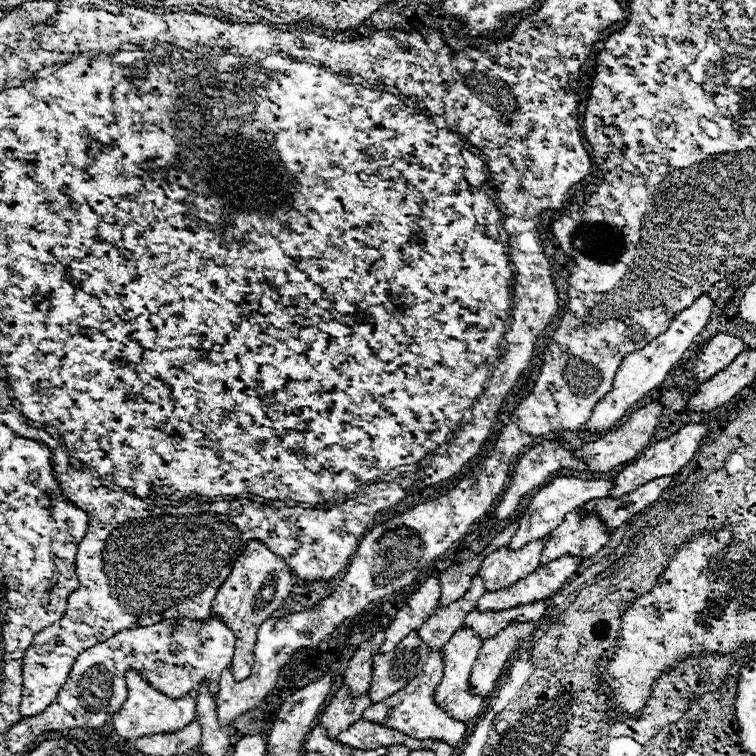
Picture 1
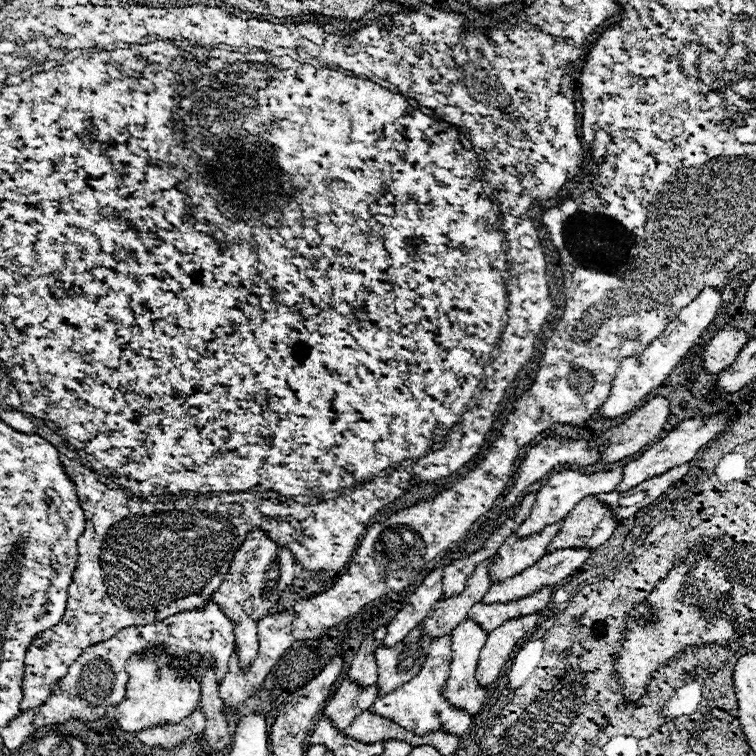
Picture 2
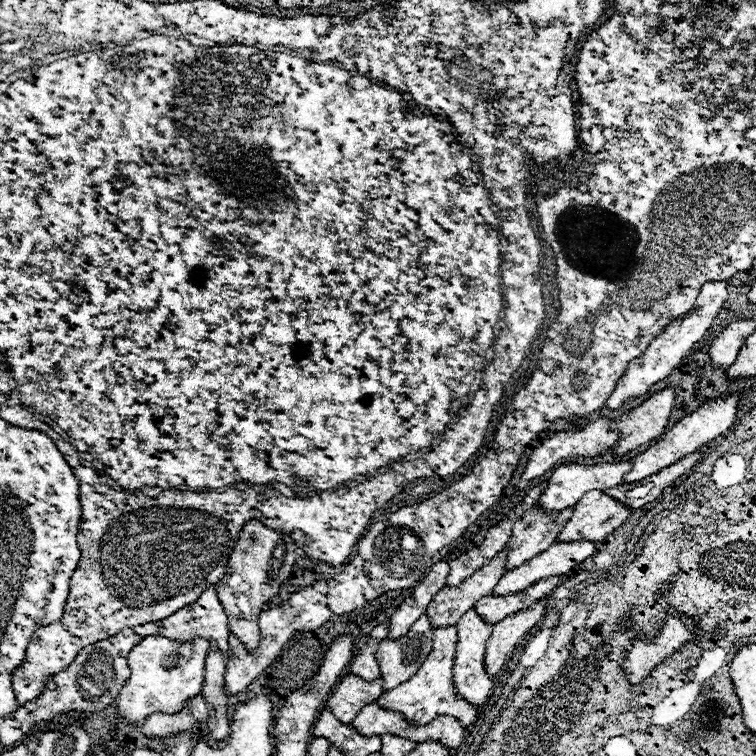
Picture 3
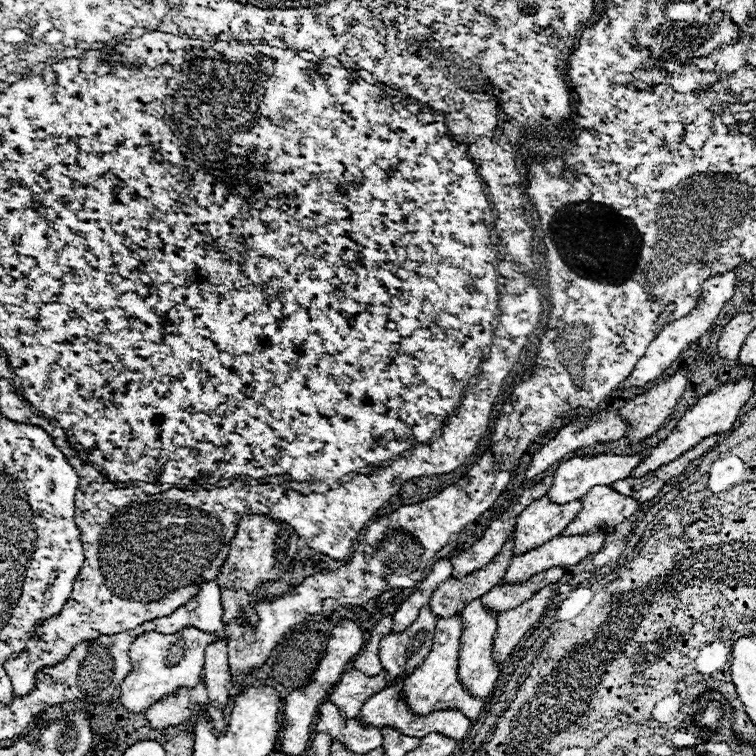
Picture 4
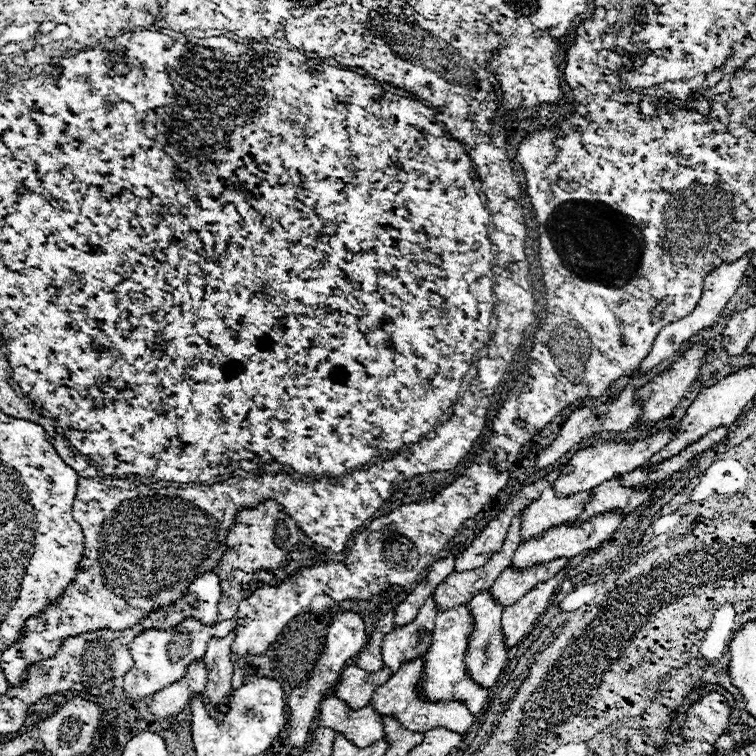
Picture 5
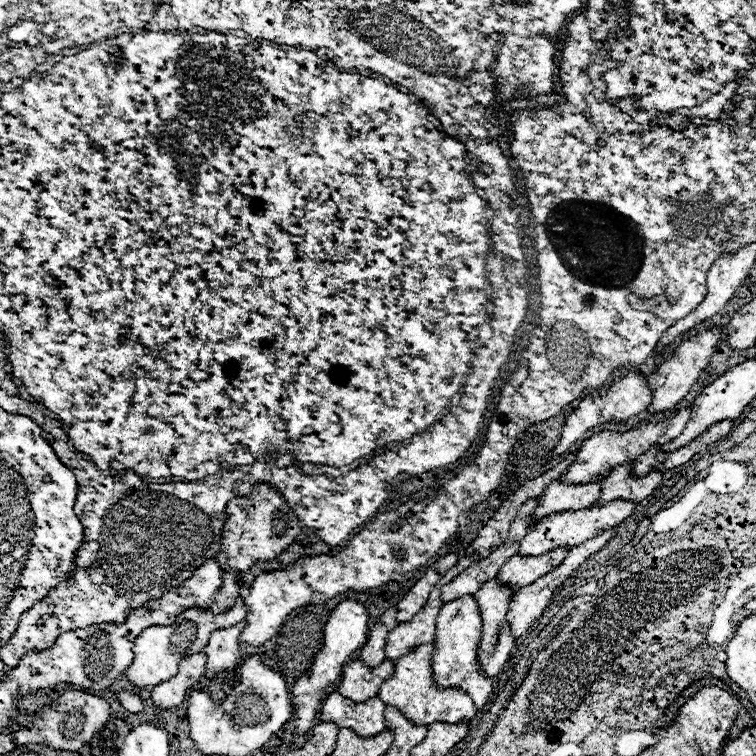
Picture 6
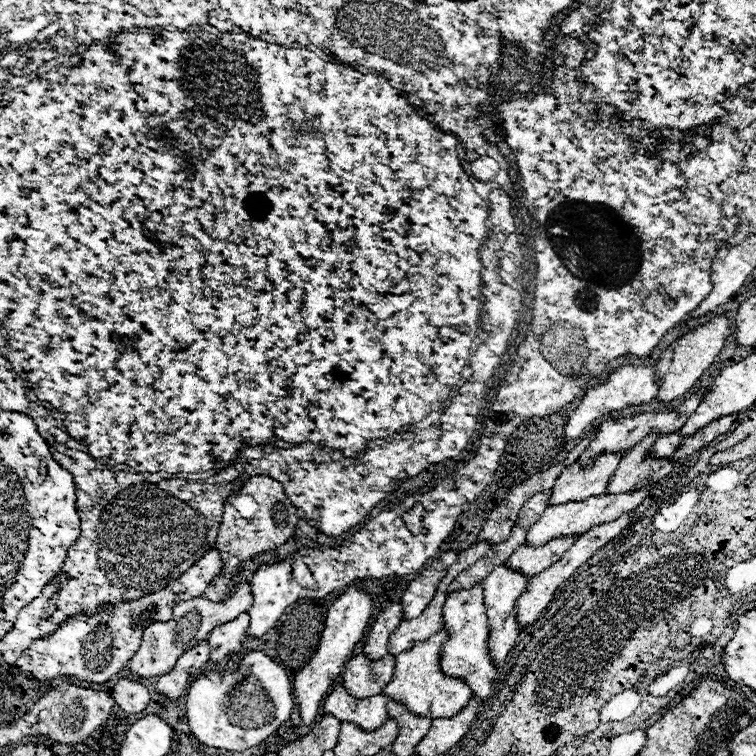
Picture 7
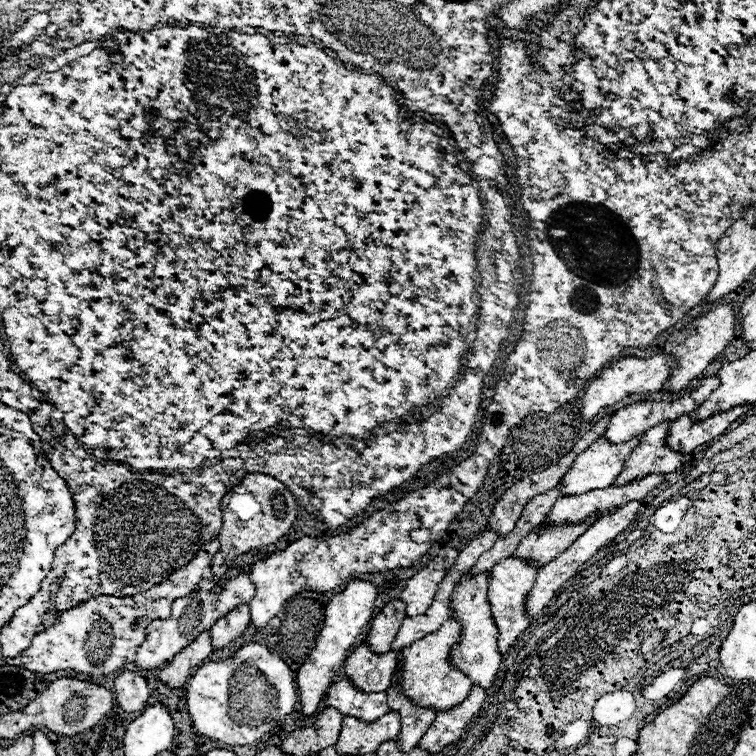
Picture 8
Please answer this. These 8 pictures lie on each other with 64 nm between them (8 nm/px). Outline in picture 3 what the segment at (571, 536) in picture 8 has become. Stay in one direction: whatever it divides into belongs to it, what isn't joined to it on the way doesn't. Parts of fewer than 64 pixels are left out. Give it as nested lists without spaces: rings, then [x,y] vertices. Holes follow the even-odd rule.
[[[548,576],[546,580],[538,580],[538,584],[532,584],[526,592],[518,592],[514,596],[484,596],[482,600],[478,600],[478,604],[474,604],[474,608],[486,622],[496,624],[502,618],[522,608],[528,608],[544,594],[552,594],[558,582],[560,582],[560,576]]]

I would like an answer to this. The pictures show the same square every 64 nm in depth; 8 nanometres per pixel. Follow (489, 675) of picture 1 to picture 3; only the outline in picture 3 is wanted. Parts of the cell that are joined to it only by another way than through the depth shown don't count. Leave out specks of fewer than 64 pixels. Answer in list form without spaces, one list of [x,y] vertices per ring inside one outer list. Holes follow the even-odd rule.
[[[538,600],[538,604],[532,604],[530,608],[524,608],[522,612],[516,612],[514,616],[502,618],[486,644],[486,670],[490,676],[496,676],[508,656],[514,652],[514,646],[528,634],[528,630],[538,624],[538,620],[544,614],[548,600]]]

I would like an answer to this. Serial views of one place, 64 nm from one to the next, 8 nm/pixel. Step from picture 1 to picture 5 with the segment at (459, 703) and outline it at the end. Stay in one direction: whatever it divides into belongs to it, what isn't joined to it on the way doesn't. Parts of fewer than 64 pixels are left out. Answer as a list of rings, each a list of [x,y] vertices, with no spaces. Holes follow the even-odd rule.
[[[486,590],[486,592],[480,592],[478,596],[474,596],[470,602],[468,602],[474,618],[476,618],[476,628],[472,632],[472,638],[470,638],[470,652],[468,652],[468,672],[470,676],[482,684],[482,686],[492,686],[506,660],[508,660],[508,648],[506,648],[506,640],[504,640],[504,632],[502,632],[502,612],[504,608],[492,598],[492,592]]]

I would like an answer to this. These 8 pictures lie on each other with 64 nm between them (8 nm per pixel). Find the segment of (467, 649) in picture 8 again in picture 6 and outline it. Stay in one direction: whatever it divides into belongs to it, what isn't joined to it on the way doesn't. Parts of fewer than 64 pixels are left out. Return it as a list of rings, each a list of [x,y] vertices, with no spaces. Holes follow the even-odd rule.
[[[460,596],[458,600],[444,604],[444,608],[440,610],[440,616],[436,620],[436,640],[438,642],[436,642],[436,650],[432,654],[432,670],[434,670],[436,682],[440,686],[460,686],[462,690],[466,690],[476,708],[482,708],[492,694],[492,680],[488,676],[484,676],[480,662],[478,662],[480,636],[482,636],[482,616],[480,616],[480,608],[478,608],[478,602],[474,596]]]

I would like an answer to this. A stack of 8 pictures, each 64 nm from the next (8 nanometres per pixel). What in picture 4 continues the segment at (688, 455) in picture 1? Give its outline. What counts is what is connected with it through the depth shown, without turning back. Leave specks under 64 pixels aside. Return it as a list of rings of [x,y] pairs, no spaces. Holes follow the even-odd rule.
[[[746,376],[740,378],[736,382],[726,382],[722,384],[718,390],[712,390],[710,394],[704,394],[698,398],[698,402],[680,418],[680,422],[676,424],[676,428],[668,434],[666,440],[662,440],[662,444],[658,444],[656,448],[652,448],[650,452],[644,454],[640,466],[632,472],[632,476],[646,476],[648,472],[660,468],[662,464],[668,464],[670,460],[678,458],[680,454],[684,454],[686,450],[694,448],[698,442],[702,442],[706,436],[716,434],[716,432],[728,432],[732,428],[732,424],[736,422],[736,416],[740,412],[740,408],[748,402],[748,398],[754,392],[754,376]]]

